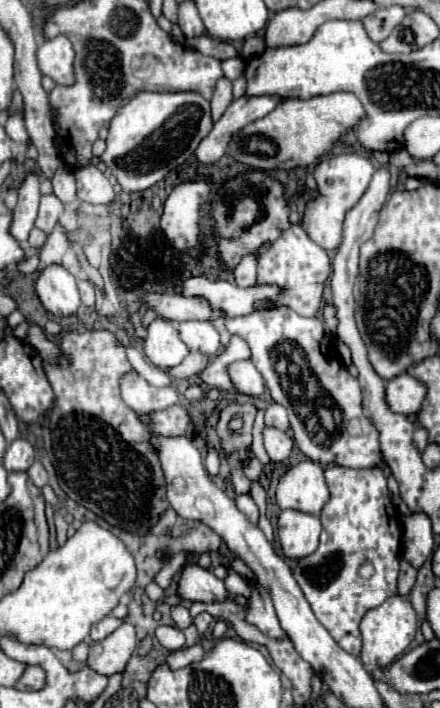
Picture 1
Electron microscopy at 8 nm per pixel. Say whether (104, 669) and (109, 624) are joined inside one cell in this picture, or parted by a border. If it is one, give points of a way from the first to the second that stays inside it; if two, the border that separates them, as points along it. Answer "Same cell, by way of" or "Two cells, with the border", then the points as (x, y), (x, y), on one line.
Two cells, with the border (89, 641), (102, 641), (103, 639), (105, 639), (105, 637), (111, 635), (111, 633), (113, 633), (115, 629), (118, 629), (125, 622), (125, 620)

